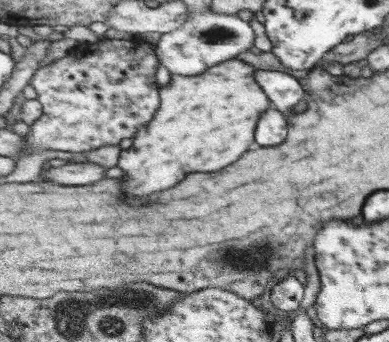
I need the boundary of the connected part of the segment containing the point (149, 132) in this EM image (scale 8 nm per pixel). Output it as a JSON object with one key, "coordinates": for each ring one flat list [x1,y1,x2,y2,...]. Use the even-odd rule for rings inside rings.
{"coordinates":[[239,58,209,68,201,76,183,76,172,73,171,82,162,88,162,107,155,118,141,128,133,146,123,151,119,167,127,172,127,196,133,204,143,204,145,196,175,188,193,172,213,172,223,170,243,158,255,144,255,130,259,126,261,114,273,107,266,89,259,84,259,68]]}

